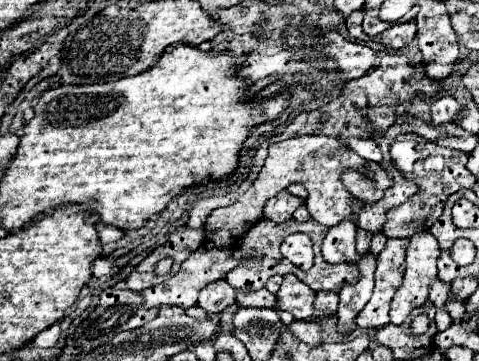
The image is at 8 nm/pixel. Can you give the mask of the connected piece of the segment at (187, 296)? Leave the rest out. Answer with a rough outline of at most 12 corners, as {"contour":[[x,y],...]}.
{"contour":[[205,242],[169,280],[141,292],[147,306],[195,306],[243,254]]}

